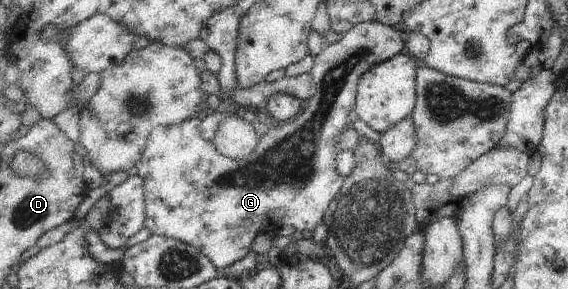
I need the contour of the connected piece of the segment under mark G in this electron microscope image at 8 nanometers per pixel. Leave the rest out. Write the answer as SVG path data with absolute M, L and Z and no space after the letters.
M364 22L356 24L343 38L335 43L328 45L320 55L315 56L315 64L309 71L316 84L316 93L314 97L311 97L304 106L304 110L298 119L294 119L290 122L284 122L281 126L270 122L270 129L259 141L258 147L254 153L251 153L247 158L235 160L225 155L222 155L218 148L213 144L211 139L206 139L202 135L201 126L204 125L205 119L202 116L190 118L179 124L174 125L158 125L152 129L150 137L148 137L148 143L146 143L146 149L142 153L142 159L134 165L137 168L136 175L143 179L145 189L145 202L147 207L147 216L145 219L146 228L152 234L158 234L169 238L174 238L200 248L217 266L217 269L221 271L228 265L234 265L236 261L244 259L250 251L252 251L252 243L256 239L256 235L262 231L268 230L270 233L274 233L278 227L282 225L290 225L293 227L297 235L300 233L306 233L306 231L314 231L320 223L324 223L325 215L328 211L330 204L340 195L342 188L345 185L345 177L338 171L337 168L337 155L341 150L339 143L340 138L344 135L344 132L350 125L350 111L355 109L357 104L357 85L361 79L361 75L372 68L373 65L384 63L397 56L399 53L406 51L406 42L402 39L402 33L398 29L383 24L382 22Z

